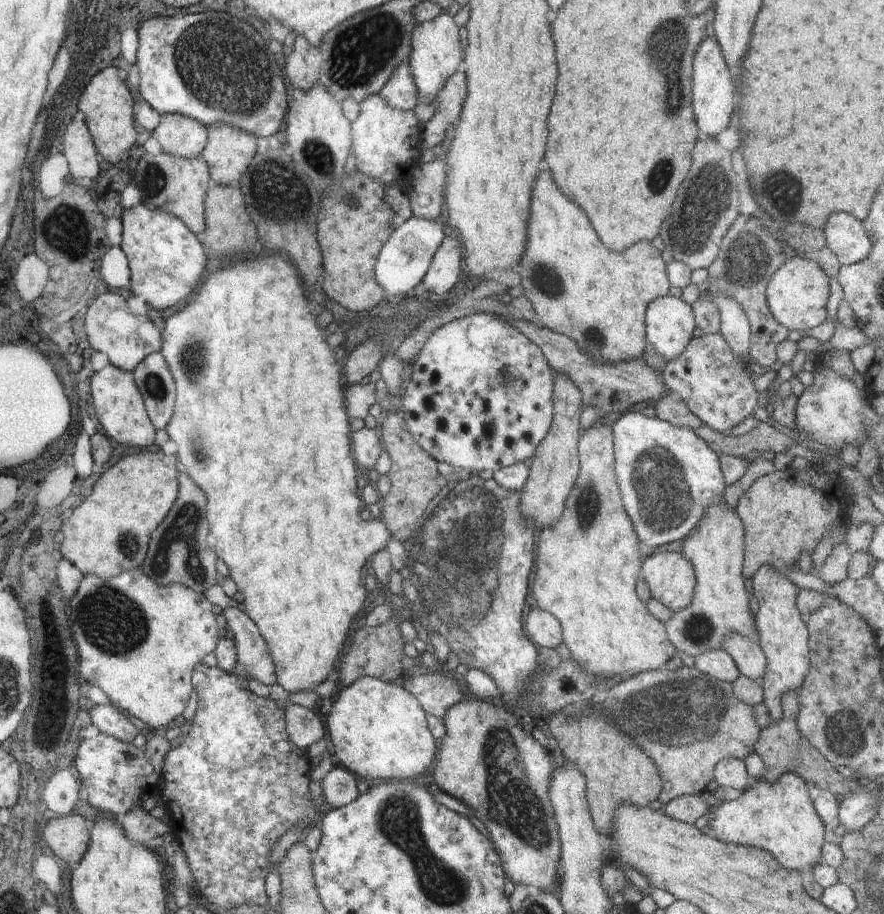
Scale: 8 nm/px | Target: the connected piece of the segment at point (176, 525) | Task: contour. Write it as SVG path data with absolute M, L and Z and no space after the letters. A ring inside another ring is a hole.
M186 474L178 476L178 484L176 502L170 508L170 514L166 514L152 533L141 568L156 584L180 583L204 594L205 590L217 584L218 559L214 549L208 546L210 528L206 520L206 496Z

